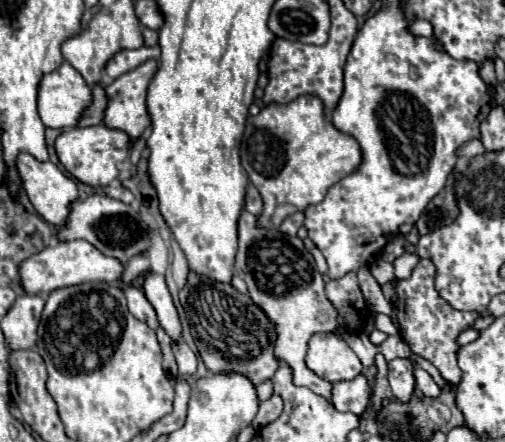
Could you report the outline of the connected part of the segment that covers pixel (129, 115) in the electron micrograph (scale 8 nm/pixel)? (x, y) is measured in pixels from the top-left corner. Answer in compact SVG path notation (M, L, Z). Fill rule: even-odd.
M146 60L138 68L116 78L106 88L108 108L104 124L124 130L132 140L144 134L144 130L150 126L146 110L146 90L156 70L158 62Z

